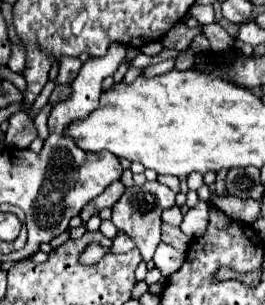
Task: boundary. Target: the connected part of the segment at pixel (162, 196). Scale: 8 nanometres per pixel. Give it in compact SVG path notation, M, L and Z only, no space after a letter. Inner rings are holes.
M156 180L156 182L146 182L142 186L128 188L122 194L122 198L112 206L112 218L110 220L116 224L116 228L120 228L132 236L132 240L140 248L144 260L152 260L154 250L160 244L160 214L162 214L162 210L172 208L176 204L174 198L176 198L176 194L168 186L164 186Z

